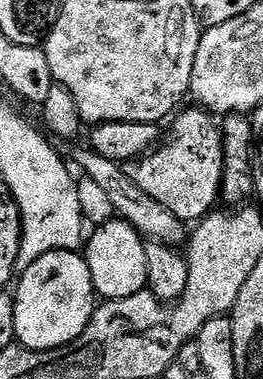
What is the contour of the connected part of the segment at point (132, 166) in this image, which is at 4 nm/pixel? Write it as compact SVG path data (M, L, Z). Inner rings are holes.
M190 105L187 111L179 110L173 116L173 123L174 132L167 137L166 144L164 139L157 149L151 150L140 159L127 162L126 175L132 177L132 181L140 185L144 193L148 193L148 197L160 201L164 209L176 213L178 219L201 221L215 210L222 194L222 128L209 110L197 105Z

